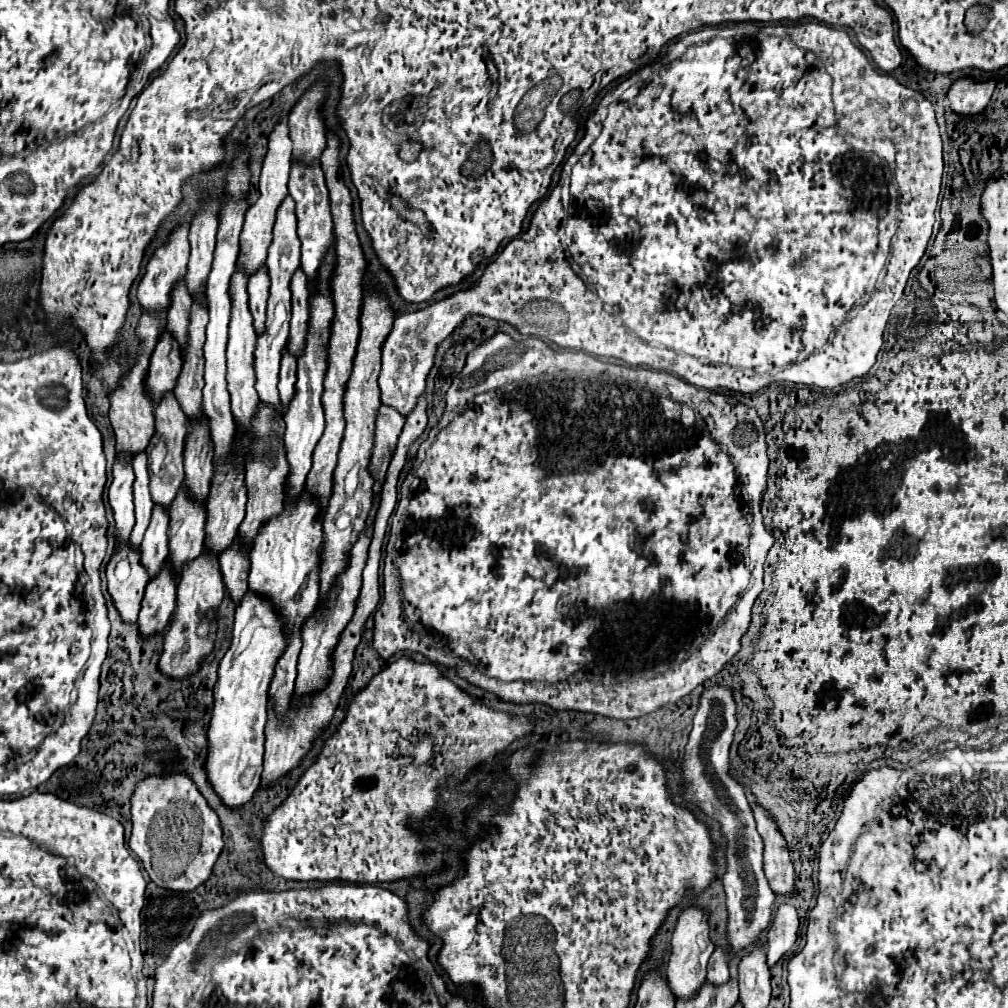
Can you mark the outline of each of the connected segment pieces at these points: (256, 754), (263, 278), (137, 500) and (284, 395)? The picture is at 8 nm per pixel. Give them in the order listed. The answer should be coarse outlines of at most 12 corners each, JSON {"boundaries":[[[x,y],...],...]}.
{"boundaries":[[[236,608],[208,726],[208,782],[236,810],[260,786],[268,682],[284,636]],[[266,266],[248,280],[248,306],[256,334],[264,334]],[[146,454],[134,458],[136,526],[130,550],[138,550],[150,524],[152,498],[148,494]],[[284,350],[280,366],[282,404],[288,406],[296,390],[296,358]]]}

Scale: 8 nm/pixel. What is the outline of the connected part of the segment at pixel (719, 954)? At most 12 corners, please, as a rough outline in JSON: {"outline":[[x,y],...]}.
{"outline":[[716,948],[708,962],[706,982],[712,986],[726,984],[726,952]]}

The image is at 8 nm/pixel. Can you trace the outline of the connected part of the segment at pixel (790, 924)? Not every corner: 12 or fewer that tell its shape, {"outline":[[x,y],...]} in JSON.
{"outline":[[790,904],[776,910],[768,928],[768,968],[796,942],[798,914]]}

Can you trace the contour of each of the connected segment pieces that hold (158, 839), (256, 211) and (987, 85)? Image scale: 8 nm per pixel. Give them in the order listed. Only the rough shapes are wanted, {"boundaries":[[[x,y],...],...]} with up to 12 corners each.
{"boundaries":[[[188,776],[140,780],[130,848],[156,886],[196,890],[222,852]],[[288,124],[270,134],[260,198],[248,208],[236,268],[266,264],[272,226],[288,196]],[[956,80],[948,106],[958,116],[984,112],[994,80]]]}

